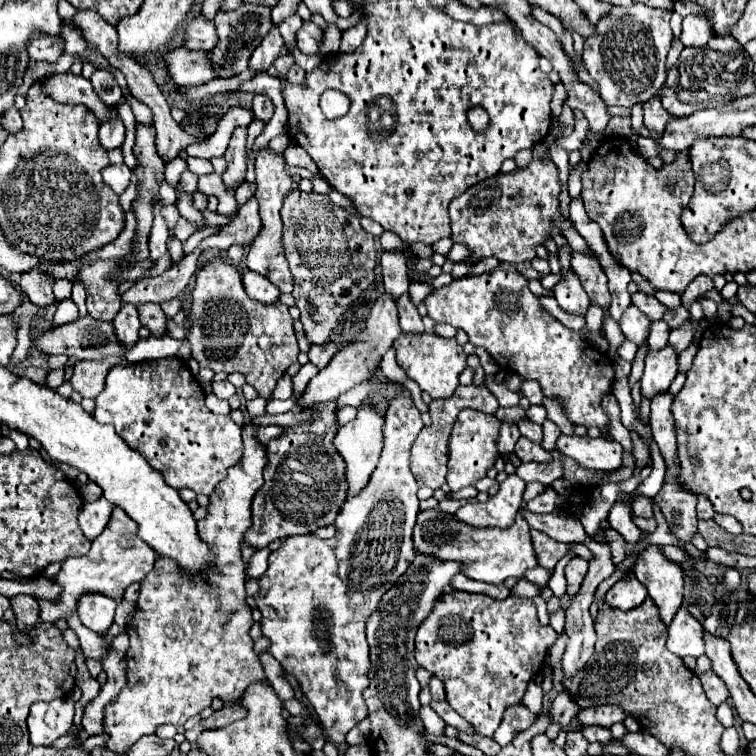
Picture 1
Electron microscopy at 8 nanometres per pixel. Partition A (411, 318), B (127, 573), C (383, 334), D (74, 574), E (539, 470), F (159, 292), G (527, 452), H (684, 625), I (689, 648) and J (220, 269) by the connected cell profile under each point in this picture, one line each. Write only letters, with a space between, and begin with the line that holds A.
A
B D
C
E
F
G
H I
J

